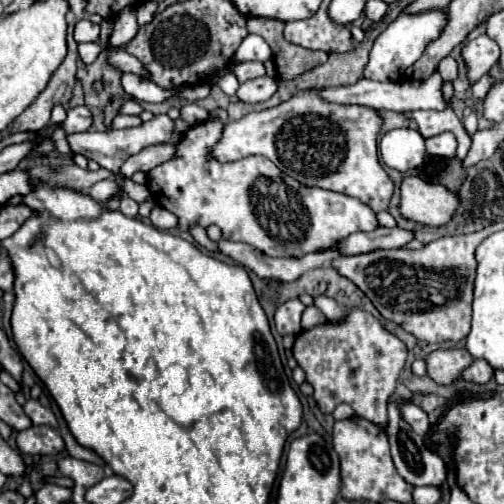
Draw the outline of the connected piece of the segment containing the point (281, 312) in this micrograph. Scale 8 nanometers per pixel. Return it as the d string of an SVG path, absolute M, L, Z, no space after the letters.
M289 300L285 304L281 304L275 312L275 328L281 336L285 334L297 334L299 324L301 324L301 314L305 310L305 304L301 300Z

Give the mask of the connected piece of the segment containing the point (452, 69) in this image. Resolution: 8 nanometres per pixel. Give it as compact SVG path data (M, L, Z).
M445 56L441 62L439 62L439 74L445 82L455 82L459 70L457 70L457 62L451 58L451 56Z

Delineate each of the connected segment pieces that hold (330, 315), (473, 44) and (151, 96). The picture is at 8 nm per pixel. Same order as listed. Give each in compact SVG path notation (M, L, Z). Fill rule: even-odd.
M317 296L317 298L315 298L315 306L327 316L329 322L341 322L341 318L345 318L345 310L343 310L333 298Z
M487 34L471 40L465 48L463 48L463 60L469 68L469 80L475 82L479 80L485 72L489 72L493 68L493 62L499 60L499 46L497 42L493 42Z
M123 74L121 82L123 82L123 90L127 94L131 94L133 98L143 100L143 102L165 102L165 100L171 100L183 88L183 86L163 88L163 86L157 86L153 80L139 78L135 74Z

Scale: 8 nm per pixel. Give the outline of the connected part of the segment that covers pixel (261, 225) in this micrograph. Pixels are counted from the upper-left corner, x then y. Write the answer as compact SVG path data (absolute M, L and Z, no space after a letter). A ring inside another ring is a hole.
M217 118L191 126L177 144L175 156L147 172L147 186L153 198L165 210L177 214L181 230L187 230L193 222L201 224L203 228L217 224L223 230L223 238L251 244L267 256L305 256L321 248L331 248L337 242L349 238L353 232L369 232L379 226L377 214L361 200L331 190L301 186L299 182L281 174L281 170L265 156L247 156L235 162L219 162L211 152L213 146L217 146L221 140L223 126L225 124Z

